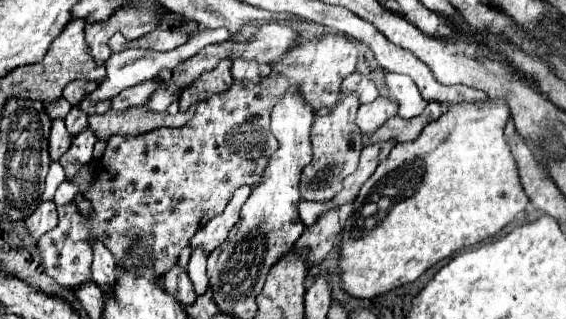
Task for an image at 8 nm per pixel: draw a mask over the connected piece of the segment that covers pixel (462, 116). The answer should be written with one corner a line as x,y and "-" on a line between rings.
489,99
487,103
483,105
473,105
473,103
461,103
459,107
453,105
447,113
443,113
437,121
431,121
423,131
421,135
411,141
411,143
399,143
391,149
389,157
385,161
379,163
379,167
375,169
375,173
367,179
367,183
361,187
359,191
359,197
353,201
353,211
349,213
345,225
343,225
343,231
341,231
341,251
339,251
339,273
341,273
341,287
351,295
351,297
357,297
357,299
373,299
373,297
379,297
379,295
385,295
389,293
391,289
397,289
405,283
413,283
421,273
425,273
429,267
433,267
437,261
441,259
447,259
451,257
453,253
461,251
463,247
473,247
489,237
493,237
495,233
499,233
505,225
509,225
517,213
525,211
527,205
529,205
529,199
521,187
521,181
519,181
519,173
517,173
517,165
511,157
511,151
505,143
505,137
503,137
503,129
507,125
507,105
505,101
493,101

